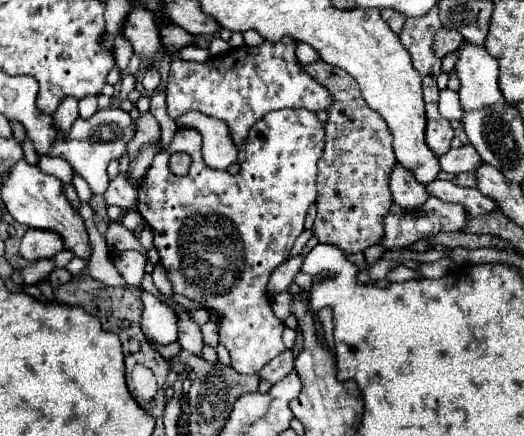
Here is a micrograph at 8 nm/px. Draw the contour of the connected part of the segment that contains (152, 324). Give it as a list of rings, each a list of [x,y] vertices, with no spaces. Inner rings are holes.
[[[142,292],[142,302],[144,302],[142,332],[146,342],[152,348],[176,342],[178,328],[174,310],[168,304],[160,302],[156,296],[152,296],[150,292]]]

